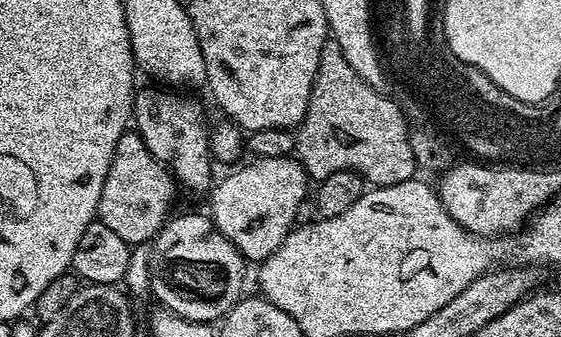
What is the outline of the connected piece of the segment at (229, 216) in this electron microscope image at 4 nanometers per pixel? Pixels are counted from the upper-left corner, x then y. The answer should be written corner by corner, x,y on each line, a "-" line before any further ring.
295,156
256,157
248,166
242,166
210,187
209,217
225,240
232,242
248,263
258,264
277,252
285,236
296,225
299,209
309,198
309,179

